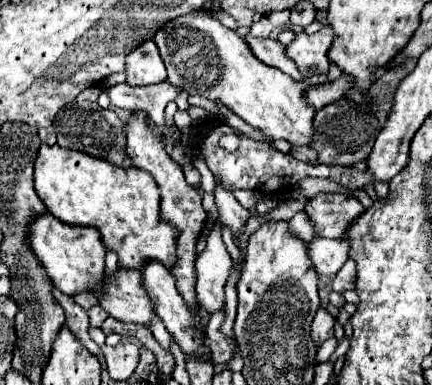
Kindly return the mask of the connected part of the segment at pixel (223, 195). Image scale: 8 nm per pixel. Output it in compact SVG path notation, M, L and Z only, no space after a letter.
M219 183L215 185L215 203L219 209L219 221L231 229L233 241L239 247L239 233L243 233L243 225L247 225L249 211L241 207L239 201L233 197L233 193Z

